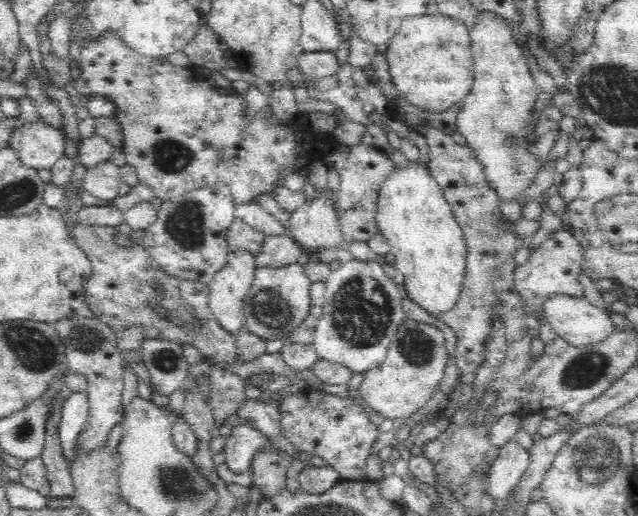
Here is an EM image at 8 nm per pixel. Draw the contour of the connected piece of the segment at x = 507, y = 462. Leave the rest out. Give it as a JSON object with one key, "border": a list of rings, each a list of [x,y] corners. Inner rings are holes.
{"border":[[[516,440],[507,441],[500,447],[499,456],[489,469],[490,493],[503,499],[517,485],[529,464],[529,450],[522,448]]]}

